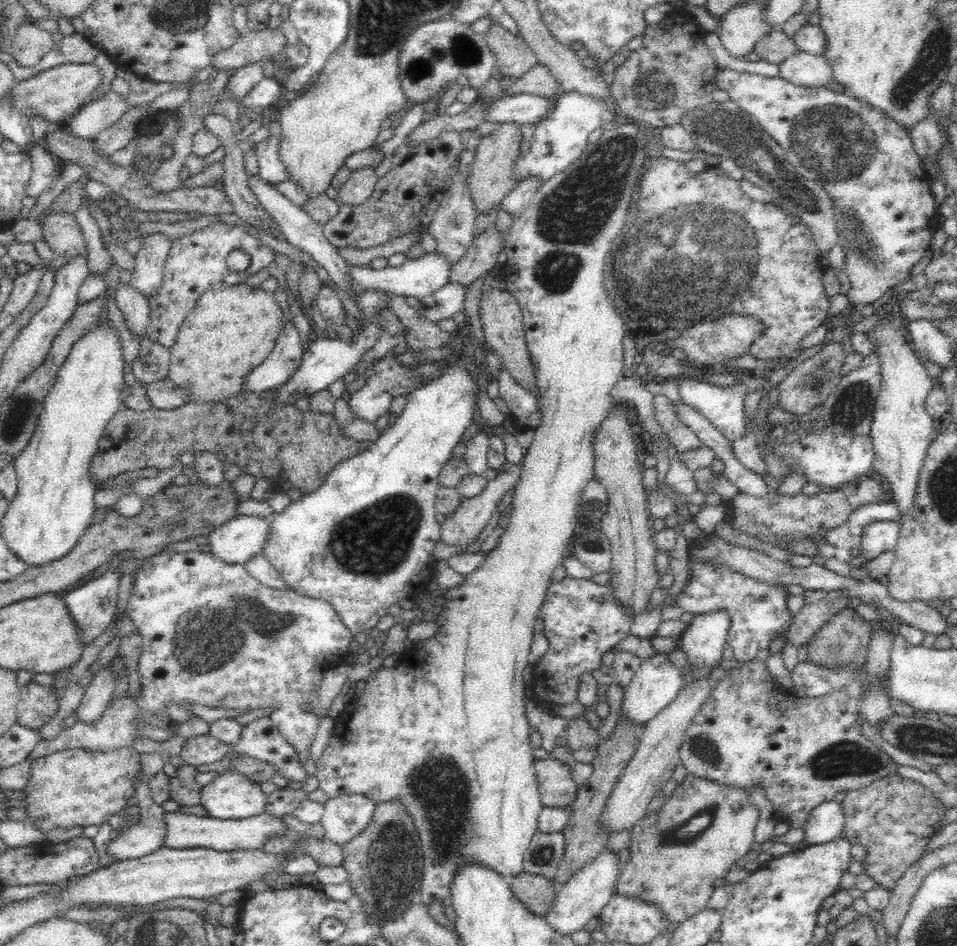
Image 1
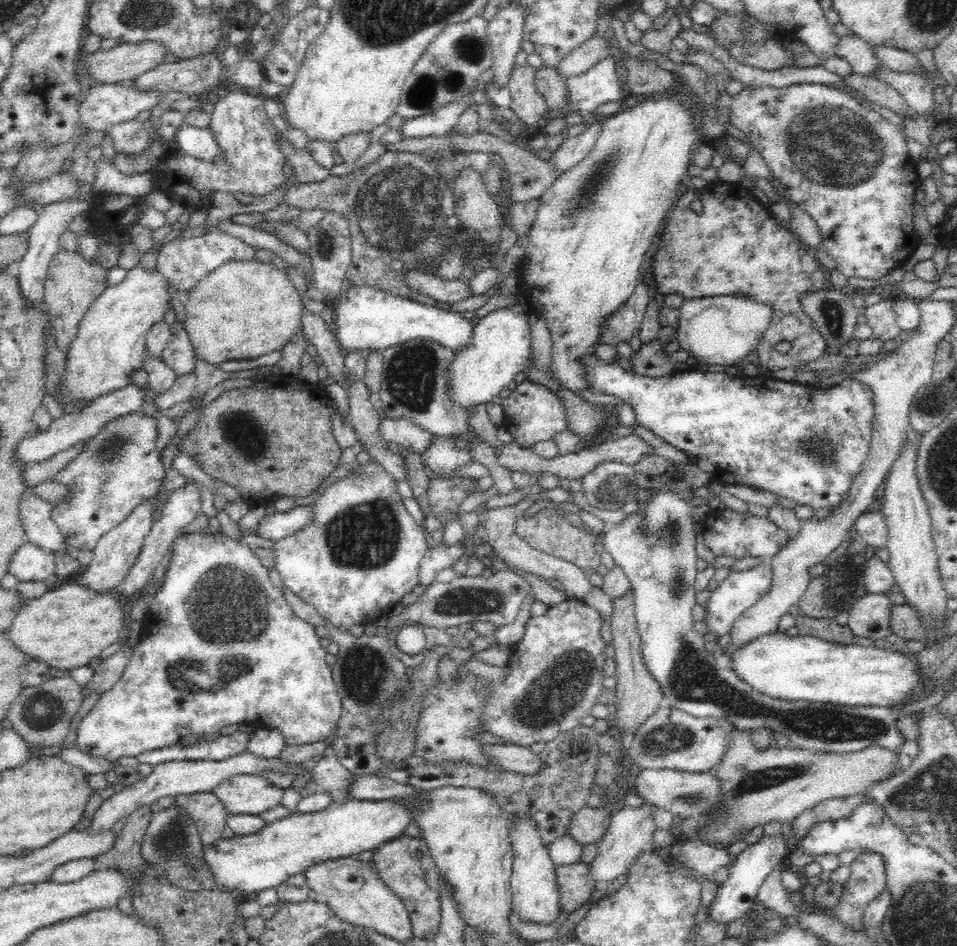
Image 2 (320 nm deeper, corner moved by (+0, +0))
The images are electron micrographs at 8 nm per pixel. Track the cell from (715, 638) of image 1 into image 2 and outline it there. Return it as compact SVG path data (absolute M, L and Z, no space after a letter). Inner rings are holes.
M767 559L749 570L730 571L728 577L724 578L717 588L712 591L708 602L705 604L706 611L708 611L708 618L705 622L710 627L710 633L716 634L720 638L727 636L731 632L734 622L748 608L754 606L756 602L759 602L768 594L772 587L773 574L771 563Z

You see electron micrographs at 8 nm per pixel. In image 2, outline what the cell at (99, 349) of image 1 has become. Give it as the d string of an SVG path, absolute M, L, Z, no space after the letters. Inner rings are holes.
M140 264L128 269L124 279L116 286L107 285L104 288L104 292L95 298L82 317L76 338L65 355L66 376L63 378L63 391L61 392L65 402L94 400L106 392L112 392L112 390L132 384L132 376L138 370L143 369L143 362L146 359L144 342L148 332L152 326L164 320L164 314L173 306L170 288L172 286L159 270L156 268L146 269Z

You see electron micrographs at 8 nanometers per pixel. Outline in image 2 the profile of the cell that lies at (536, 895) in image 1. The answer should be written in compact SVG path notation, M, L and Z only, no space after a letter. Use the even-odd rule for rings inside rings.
M580 861L557 866L555 871L562 912L568 914L590 900L592 892L596 890L596 882L591 878L589 863Z

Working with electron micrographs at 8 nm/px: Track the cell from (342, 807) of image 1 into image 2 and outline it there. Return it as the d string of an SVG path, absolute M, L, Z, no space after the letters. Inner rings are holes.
M334 754L320 756L311 770L319 789L326 791L334 802L342 803L349 799L346 788L352 780L352 773L340 765Z

